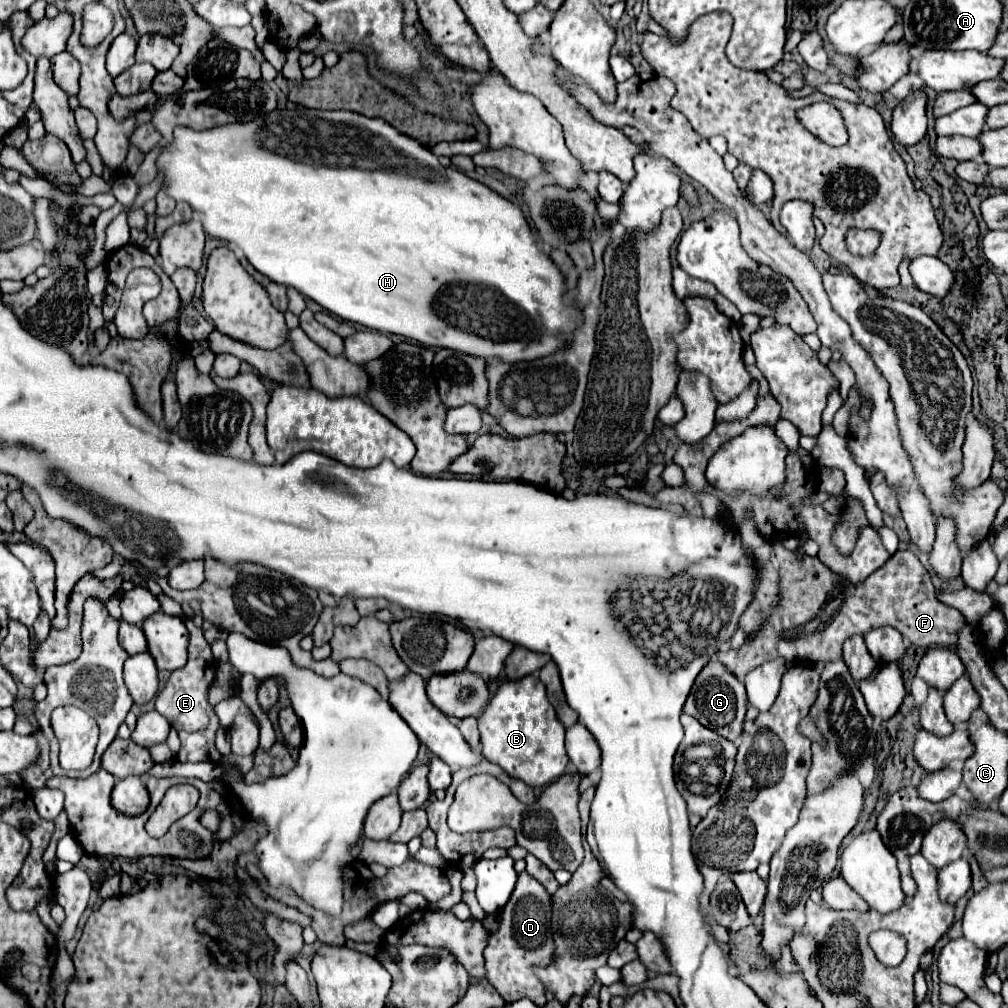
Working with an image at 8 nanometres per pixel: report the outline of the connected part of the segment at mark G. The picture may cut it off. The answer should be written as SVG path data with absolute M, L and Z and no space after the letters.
M711 659L703 667L703 671L697 675L695 685L693 685L693 689L685 701L683 711L687 715L695 717L705 727L717 731L721 737L735 741L743 733L743 719L745 719L745 711L747 711L745 687L729 669L723 667L723 663L719 663L717 659Z

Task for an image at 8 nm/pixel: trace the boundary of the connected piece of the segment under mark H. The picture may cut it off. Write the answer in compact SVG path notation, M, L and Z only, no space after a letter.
M297 107L291 111L275 109L263 115L263 119L227 123L203 131L175 127L173 141L161 147L161 153L157 157L157 171L163 173L161 187L167 191L167 195L175 201L189 203L211 239L235 243L259 273L285 287L295 287L301 295L317 301L323 309L341 317L343 321L359 323L381 333L397 333L427 347L455 349L485 359L501 357L515 363L521 359L537 359L537 355L547 355L547 351L557 351L557 347L561 347L561 343L569 339L573 323L581 319L581 315L573 315L571 305L565 305L563 275L553 265L553 261L537 249L523 211L483 183L469 179L461 171L453 167L441 167L437 157L427 147L399 133L383 119L369 119L353 111L319 111Z

